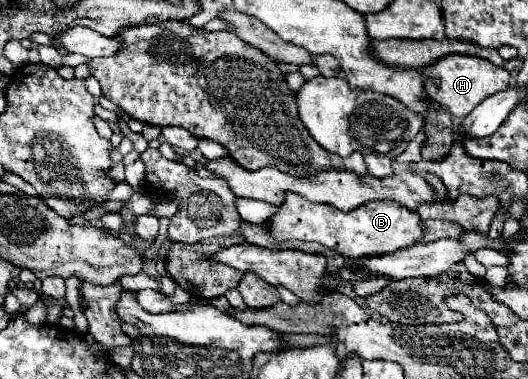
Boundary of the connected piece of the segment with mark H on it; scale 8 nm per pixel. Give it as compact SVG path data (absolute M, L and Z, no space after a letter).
M456 53L440 57L438 61L420 67L420 71L424 77L426 95L456 117L466 117L466 113L470 113L478 103L482 103L486 97L498 91L504 91L510 83L510 75L504 67L496 67L494 63L480 57L456 55Z

